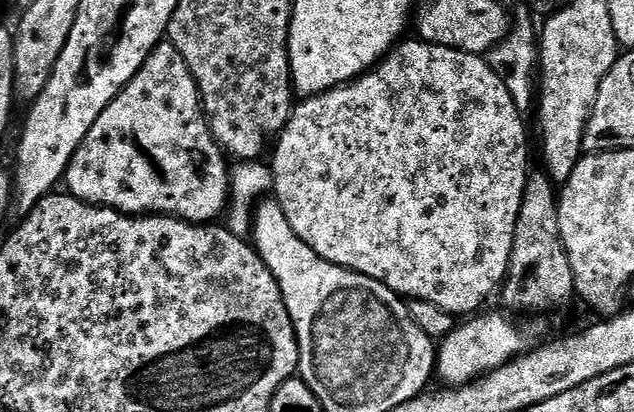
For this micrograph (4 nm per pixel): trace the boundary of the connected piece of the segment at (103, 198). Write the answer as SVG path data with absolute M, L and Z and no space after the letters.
M162 41L149 53L140 72L120 90L120 96L94 121L70 161L66 184L70 194L83 203L111 207L113 211L137 217L171 215L187 223L208 225L225 214L230 198L229 174L229 160L216 144L204 118L200 90L182 53L178 53L173 43Z

